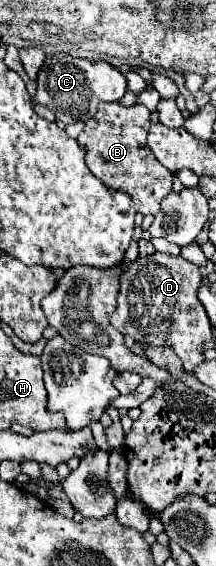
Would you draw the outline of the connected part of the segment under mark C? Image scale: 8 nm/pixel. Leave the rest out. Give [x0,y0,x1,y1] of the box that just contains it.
[35,53,127,123]

